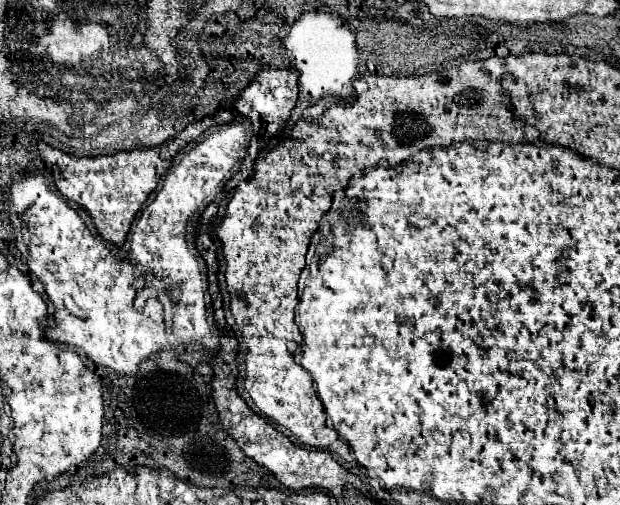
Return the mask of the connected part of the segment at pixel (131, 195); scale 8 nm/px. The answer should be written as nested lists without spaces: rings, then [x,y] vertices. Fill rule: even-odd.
[[[204,120],[188,126],[176,138],[156,146],[156,148],[138,148],[132,152],[116,152],[114,156],[96,156],[96,158],[76,158],[62,150],[56,150],[44,142],[38,142],[38,152],[44,162],[48,162],[52,170],[54,184],[58,192],[88,210],[92,216],[98,234],[116,244],[124,246],[126,234],[136,212],[148,200],[148,196],[156,189],[161,178],[171,167],[172,160],[178,150],[182,150],[192,138],[196,138],[204,130]]]

